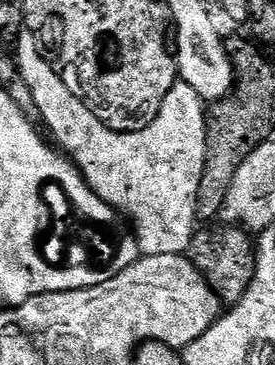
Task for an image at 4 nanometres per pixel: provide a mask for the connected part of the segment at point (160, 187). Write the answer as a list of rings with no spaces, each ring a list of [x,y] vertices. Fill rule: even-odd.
[[[23,31],[22,37],[18,40],[18,56],[16,55],[16,72],[23,82],[28,86],[28,90],[32,94],[32,98],[38,107],[38,116],[40,120],[50,127],[49,135],[54,135],[53,143],[72,161],[75,168],[81,172],[82,177],[85,178],[87,184],[90,185],[91,190],[103,200],[104,203],[110,205],[111,208],[117,210],[119,213],[127,212],[130,215],[130,220],[134,223],[132,227],[133,235],[138,237],[138,251],[142,256],[159,256],[160,254],[172,254],[173,256],[180,256],[185,253],[193,238],[196,225],[199,223],[200,217],[198,215],[198,191],[200,190],[200,178],[204,174],[204,162],[206,161],[206,114],[207,109],[204,107],[204,101],[200,98],[200,94],[196,94],[196,90],[192,90],[192,86],[184,83],[176,83],[172,86],[172,90],[168,90],[168,94],[164,98],[164,102],[160,106],[160,114],[156,114],[156,118],[144,130],[139,132],[117,132],[108,126],[104,126],[104,122],[100,122],[100,118],[96,118],[96,114],[92,114],[92,110],[80,98],[76,98],[76,94],[72,94],[72,90],[68,90],[68,86],[60,75],[59,69],[54,68],[48,61],[42,57],[42,52],[38,49],[39,37],[33,32]]]

